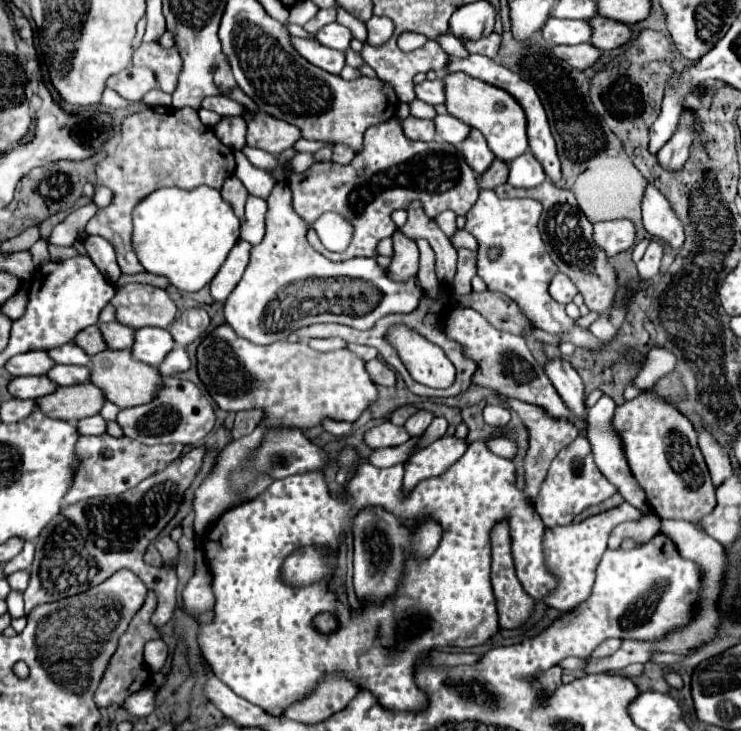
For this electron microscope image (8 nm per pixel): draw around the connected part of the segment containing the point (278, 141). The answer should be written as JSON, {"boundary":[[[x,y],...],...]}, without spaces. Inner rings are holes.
{"boundary":[[[263,112],[251,118],[247,124],[247,146],[261,148],[275,156],[291,148],[299,140],[299,136],[301,132],[295,126]]]}

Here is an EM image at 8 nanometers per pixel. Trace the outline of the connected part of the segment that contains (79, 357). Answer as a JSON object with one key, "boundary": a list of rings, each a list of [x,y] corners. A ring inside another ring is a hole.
{"boundary":[[[69,342],[67,346],[59,346],[55,350],[49,350],[47,354],[51,354],[51,360],[55,360],[57,364],[77,364],[77,366],[91,364],[91,358],[73,342]]]}

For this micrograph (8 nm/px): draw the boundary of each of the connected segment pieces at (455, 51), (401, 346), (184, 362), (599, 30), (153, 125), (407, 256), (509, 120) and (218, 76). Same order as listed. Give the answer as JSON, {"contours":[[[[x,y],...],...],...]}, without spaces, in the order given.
{"contours":[[[[447,34],[447,36],[443,36],[441,38],[443,42],[443,50],[447,52],[447,54],[451,54],[451,58],[467,58],[469,56],[469,52],[465,50],[465,46],[453,36],[453,34]]],[[[405,324],[387,330],[387,342],[397,350],[413,380],[429,388],[447,388],[455,382],[455,366],[445,352]]],[[[175,348],[175,350],[171,350],[171,354],[167,354],[167,358],[157,366],[157,370],[159,370],[161,376],[173,376],[173,374],[179,374],[179,372],[189,370],[189,366],[191,366],[191,362],[189,362],[187,350],[185,350],[185,348]]],[[[595,16],[591,20],[591,46],[597,50],[613,50],[631,38],[631,28],[627,24],[621,24],[617,20]]],[[[185,106],[183,110],[179,108],[145,108],[141,112],[135,112],[131,116],[127,116],[123,122],[121,122],[121,138],[119,138],[119,144],[115,148],[113,154],[105,156],[101,162],[97,162],[95,166],[95,174],[97,174],[97,184],[101,186],[107,186],[111,192],[113,192],[113,200],[107,208],[99,210],[91,220],[89,224],[85,226],[85,232],[89,236],[101,236],[105,240],[109,240],[115,248],[115,254],[117,254],[117,262],[119,262],[119,268],[123,274],[137,274],[137,272],[145,272],[143,266],[139,264],[135,252],[131,250],[131,230],[133,230],[133,224],[131,224],[131,210],[135,208],[135,204],[145,198],[147,194],[151,194],[153,190],[159,190],[159,188],[165,188],[165,186],[179,186],[179,188],[197,188],[197,186],[211,186],[211,188],[221,188],[225,178],[231,176],[235,172],[235,156],[233,156],[233,150],[223,146],[223,142],[219,142],[219,138],[215,136],[215,132],[211,128],[207,128],[199,116],[197,116],[197,110],[191,110],[189,106]]],[[[399,230],[393,232],[391,236],[393,240],[393,262],[391,266],[387,268],[389,276],[403,282],[411,276],[417,274],[417,264],[419,264],[419,248],[415,244],[415,240],[407,238],[405,234],[399,234]]],[[[449,72],[443,76],[445,84],[445,108],[451,116],[467,122],[469,126],[481,130],[489,140],[489,148],[501,162],[511,162],[519,154],[527,152],[527,134],[525,134],[525,114],[521,106],[513,100],[511,94],[489,86],[487,82],[475,80],[463,72]]],[[[223,58],[219,64],[217,64],[217,70],[215,70],[215,84],[221,88],[221,90],[229,90],[235,84],[235,78],[231,74],[231,66],[227,62],[227,58]]]]}

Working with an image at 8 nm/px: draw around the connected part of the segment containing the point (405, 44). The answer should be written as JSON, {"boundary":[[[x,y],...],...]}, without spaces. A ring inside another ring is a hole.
{"boundary":[[[403,32],[401,34],[401,50],[403,52],[409,52],[409,50],[415,50],[419,46],[423,46],[427,42],[427,38],[423,34],[411,34],[411,32]]]}

